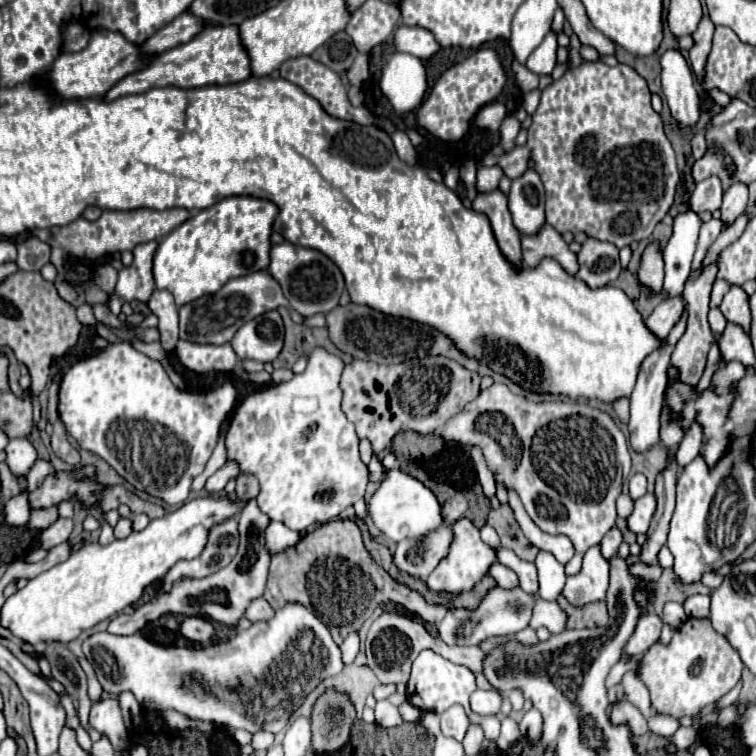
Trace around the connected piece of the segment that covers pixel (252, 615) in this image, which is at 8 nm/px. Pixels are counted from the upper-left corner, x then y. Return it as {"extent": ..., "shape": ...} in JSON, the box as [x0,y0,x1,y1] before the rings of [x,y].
{"extent":[245,597,273,621],"shape":[[[259,597],[259,599],[255,599],[255,601],[251,601],[251,605],[247,607],[247,613],[245,613],[245,617],[249,619],[249,621],[261,621],[261,619],[269,619],[273,615],[273,609],[271,609],[271,605],[263,599],[263,597]]]}

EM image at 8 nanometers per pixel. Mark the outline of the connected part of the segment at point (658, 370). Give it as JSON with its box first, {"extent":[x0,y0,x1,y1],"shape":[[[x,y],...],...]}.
{"extent":[629,309,687,451],"shape":[[[687,309],[681,315],[679,323],[675,323],[671,333],[663,339],[663,345],[659,349],[655,349],[651,355],[647,355],[641,369],[639,369],[637,385],[631,393],[631,419],[629,419],[629,441],[631,441],[631,447],[635,451],[647,451],[655,443],[659,443],[659,413],[661,413],[663,395],[665,395],[665,389],[667,389],[669,359],[671,359],[671,353],[673,353],[679,337],[683,337],[685,327],[687,327]]]}

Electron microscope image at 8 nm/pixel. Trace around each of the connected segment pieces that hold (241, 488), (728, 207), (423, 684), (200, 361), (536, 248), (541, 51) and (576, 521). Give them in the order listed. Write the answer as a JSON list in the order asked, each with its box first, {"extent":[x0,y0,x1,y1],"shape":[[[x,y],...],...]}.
[{"extent":[235,473,259,499],"shape":[[[243,473],[237,477],[237,489],[235,489],[239,499],[255,499],[259,493],[259,481],[251,473]]]},{"extent":[721,183,747,225],"shape":[[[733,183],[723,193],[723,205],[721,205],[721,217],[725,225],[731,225],[747,207],[747,185]]]},{"extent":[407,649,499,739],"shape":[[[425,649],[423,653],[419,653],[417,661],[413,663],[411,669],[411,679],[407,683],[407,697],[409,703],[415,705],[421,711],[433,711],[433,713],[443,713],[447,711],[451,705],[459,703],[465,707],[469,721],[477,727],[483,729],[487,739],[497,739],[499,737],[499,719],[497,717],[479,717],[479,713],[475,713],[469,705],[469,697],[471,693],[477,689],[477,681],[475,681],[475,673],[465,667],[465,665],[455,665],[453,661],[447,661],[445,657],[441,657],[439,653]]]},{"extent":[175,341,239,375],"shape":[[[179,341],[175,353],[189,371],[195,371],[199,375],[229,373],[239,363],[229,343],[215,347],[215,345],[195,345],[189,341]]]},{"extent":[521,225,579,275],"shape":[[[543,225],[543,229],[533,237],[521,237],[523,245],[523,263],[527,267],[537,267],[545,257],[555,259],[567,273],[575,275],[579,271],[577,255],[569,249],[563,237],[551,229],[551,225]]]},{"extent":[527,33,557,77],"shape":[[[549,33],[543,39],[543,43],[527,59],[527,69],[533,71],[533,73],[537,73],[539,77],[541,75],[551,75],[553,67],[557,65],[555,53],[557,53],[557,35],[555,33]]]},{"extent":[441,383,631,576],"shape":[[[493,383],[489,389],[481,391],[481,395],[475,401],[471,401],[459,415],[455,415],[441,435],[445,441],[457,441],[461,445],[479,445],[483,449],[487,465],[493,473],[497,473],[499,481],[503,481],[505,487],[513,487],[519,493],[525,511],[535,521],[535,525],[545,533],[563,533],[573,541],[577,553],[565,565],[567,576],[579,573],[583,553],[591,545],[597,545],[603,539],[603,535],[609,529],[613,529],[617,519],[615,499],[621,493],[623,469],[631,469],[631,455],[627,437],[609,413],[577,401],[535,403],[523,395],[515,395],[505,383]]]}]

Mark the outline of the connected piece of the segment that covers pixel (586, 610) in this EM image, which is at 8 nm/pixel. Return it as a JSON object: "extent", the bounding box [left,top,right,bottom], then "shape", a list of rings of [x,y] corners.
{"extent":[557,595,607,629],"shape":[[[559,595],[557,603],[567,611],[569,615],[569,629],[575,627],[605,627],[607,625],[607,603],[605,601],[595,601],[587,603],[583,607],[573,607],[563,595]]]}

